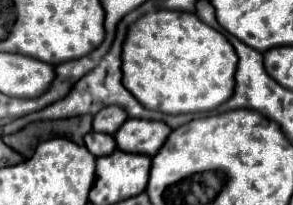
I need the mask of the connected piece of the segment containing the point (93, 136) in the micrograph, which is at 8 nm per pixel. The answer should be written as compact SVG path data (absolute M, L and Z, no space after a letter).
M87 133L85 135L85 147L95 155L95 157L103 157L103 155L111 155L117 147L115 147L115 139L107 133Z

